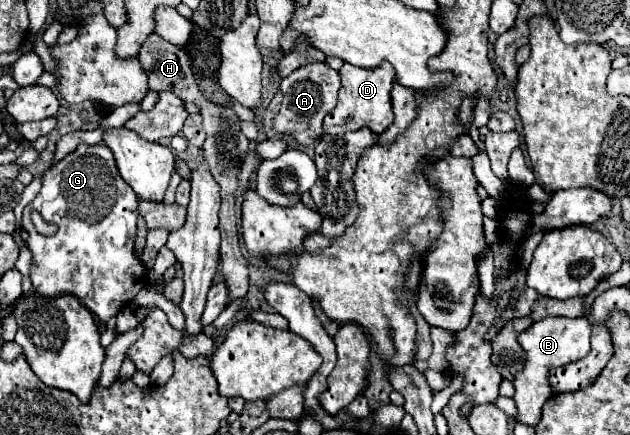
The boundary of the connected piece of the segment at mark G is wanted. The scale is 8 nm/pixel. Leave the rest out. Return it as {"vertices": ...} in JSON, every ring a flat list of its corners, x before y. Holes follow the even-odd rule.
{"vertices":[[78,145,62,161,44,171,42,189,38,197,24,209,22,225,30,233,26,245,34,257,30,269,34,291,44,297,72,295,84,307,88,307,102,323,106,323,124,305,128,305,140,289,148,285,148,271,142,265,142,261,134,255,136,219,138,219,138,197,134,195,132,187,120,177,112,151,108,151,108,147,104,145,88,145,88,147],[32,209,36,209,46,223,58,225,58,231,50,237,40,235,30,219]]}

